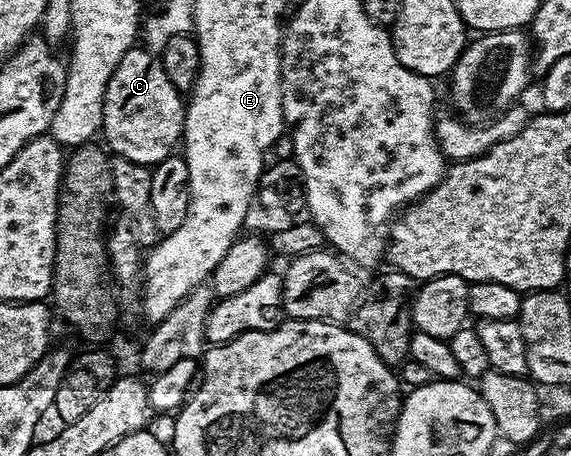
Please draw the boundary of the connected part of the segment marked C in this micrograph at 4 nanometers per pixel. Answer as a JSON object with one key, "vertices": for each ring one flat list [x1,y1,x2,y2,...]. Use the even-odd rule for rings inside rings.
{"vertices":[[134,46,118,62,104,95,104,127,102,136,108,139,107,147,121,160,135,164,155,166,177,151,184,135,186,100,182,92,170,82,161,57,144,46]]}

